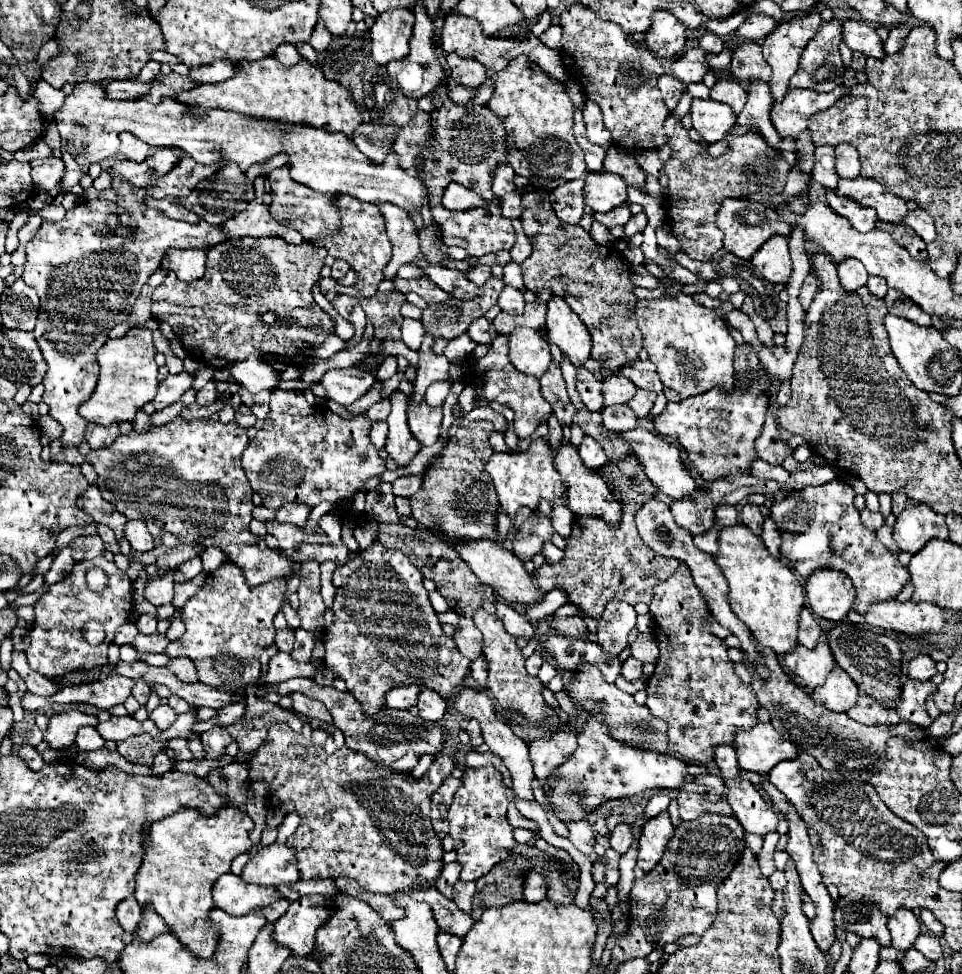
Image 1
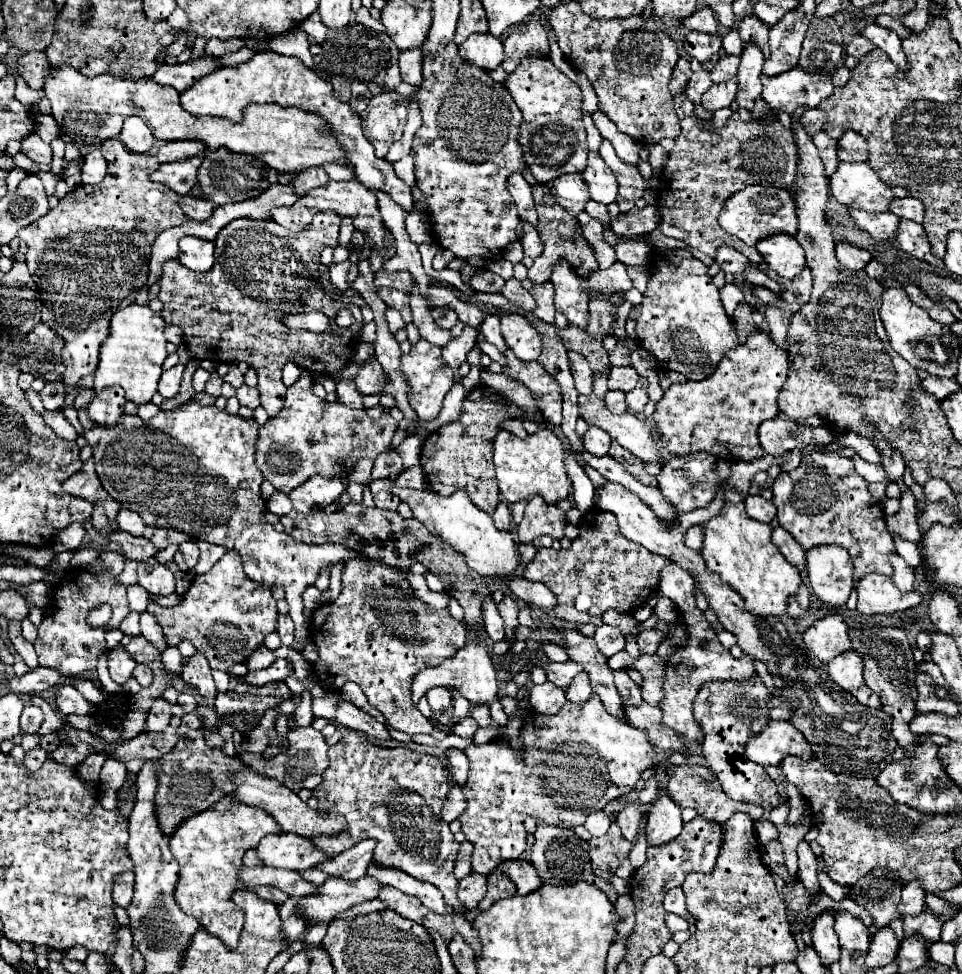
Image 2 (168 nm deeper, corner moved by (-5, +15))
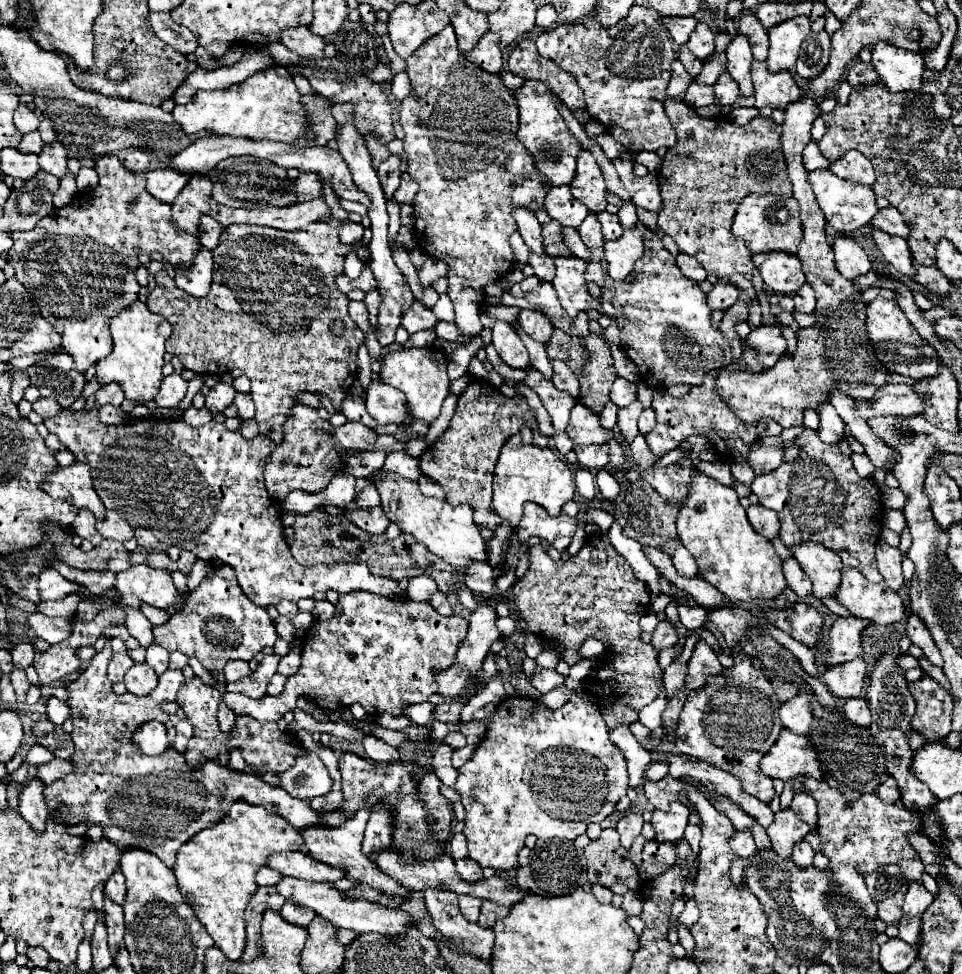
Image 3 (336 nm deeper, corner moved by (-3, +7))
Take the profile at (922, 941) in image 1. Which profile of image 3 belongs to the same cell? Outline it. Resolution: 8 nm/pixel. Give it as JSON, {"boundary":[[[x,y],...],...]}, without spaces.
{"boundary":[[[903,916],[899,922],[899,938],[905,940],[907,944],[915,944],[919,940],[919,934],[921,934],[921,918]]]}

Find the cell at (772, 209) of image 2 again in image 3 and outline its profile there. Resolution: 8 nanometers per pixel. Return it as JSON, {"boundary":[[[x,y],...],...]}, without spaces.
{"boundary":[[[751,194],[739,204],[739,210],[733,220],[733,236],[743,238],[747,248],[753,254],[755,252],[773,252],[773,250],[797,254],[797,246],[803,240],[803,224],[799,218],[799,204],[795,204],[793,198],[783,200],[773,194]]]}

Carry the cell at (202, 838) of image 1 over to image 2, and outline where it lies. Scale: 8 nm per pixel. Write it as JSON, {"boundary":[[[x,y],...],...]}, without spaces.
{"boundary":[[[223,798],[215,806],[183,820],[169,836],[169,844],[175,860],[179,862],[179,880],[175,886],[177,906],[193,916],[209,934],[217,936],[229,948],[237,946],[239,932],[243,928],[243,912],[231,902],[233,890],[243,888],[235,878],[241,870],[241,858],[245,850],[255,848],[267,834],[281,834],[279,824],[257,806],[247,806],[235,800]]]}

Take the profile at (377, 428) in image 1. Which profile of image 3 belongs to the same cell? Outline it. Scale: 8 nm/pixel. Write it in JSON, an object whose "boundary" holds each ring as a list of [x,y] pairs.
{"boundary":[[[351,392],[347,394],[347,398],[343,400],[343,416],[347,420],[357,420],[357,422],[363,422],[365,426],[375,426],[375,420],[371,420],[371,416],[367,414],[365,410],[365,402],[363,398],[359,396],[353,396]]]}

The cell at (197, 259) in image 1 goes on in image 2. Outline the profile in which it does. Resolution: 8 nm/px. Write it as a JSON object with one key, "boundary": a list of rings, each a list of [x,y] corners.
{"boundary":[[[185,236],[179,240],[179,262],[195,272],[207,272],[215,258],[213,258],[215,244],[209,240]]]}

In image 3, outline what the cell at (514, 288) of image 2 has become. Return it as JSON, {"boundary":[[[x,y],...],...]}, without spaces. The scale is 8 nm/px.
{"boundary":[[[521,310],[517,322],[525,334],[529,334],[533,340],[541,344],[547,344],[547,340],[551,338],[551,332],[553,332],[551,322],[537,310]]]}

